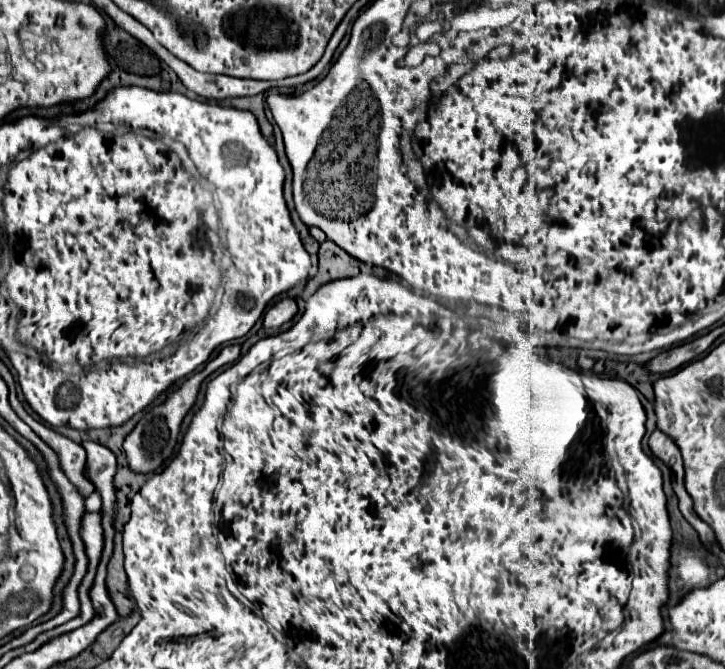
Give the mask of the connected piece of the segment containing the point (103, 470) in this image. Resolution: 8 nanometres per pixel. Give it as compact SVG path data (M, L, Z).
M83 442L83 448L87 450L87 468L89 478L93 486L101 492L103 498L103 524L105 524L105 540L113 540L115 536L115 486L113 476L117 474L117 458L115 454L97 442Z

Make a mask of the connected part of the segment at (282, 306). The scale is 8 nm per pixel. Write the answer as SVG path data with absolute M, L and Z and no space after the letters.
M283 298L279 302L275 302L267 314L265 314L265 320L263 320L263 326L265 328L279 328L283 326L285 322L289 322L293 316L297 314L297 304L293 298Z

